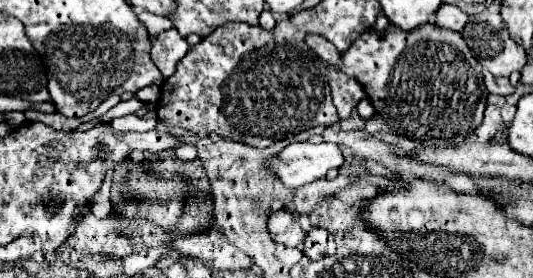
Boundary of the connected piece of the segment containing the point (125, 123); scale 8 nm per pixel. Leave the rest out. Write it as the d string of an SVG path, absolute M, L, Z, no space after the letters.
M146 112L144 116L138 114L128 114L122 118L116 118L110 122L114 132L146 132L146 130L154 130L156 128L156 112Z

